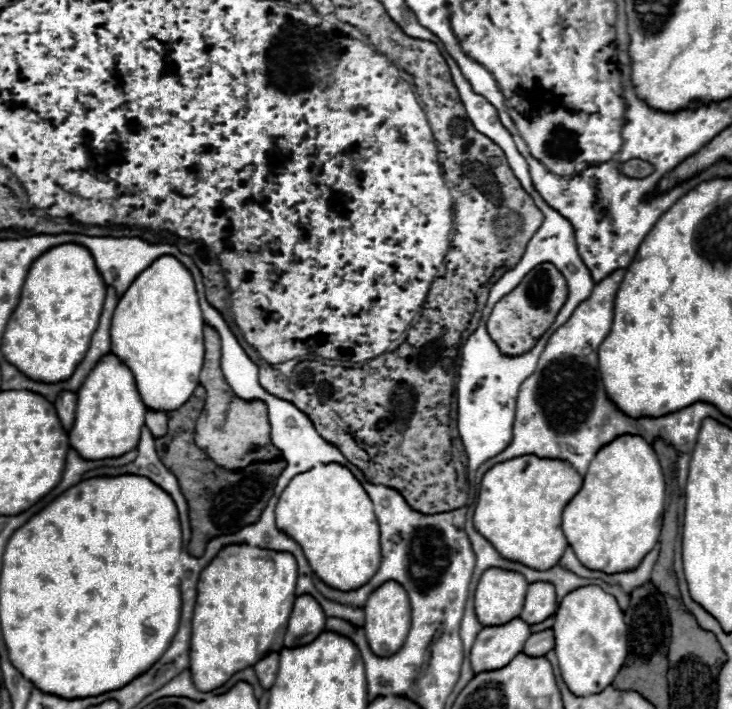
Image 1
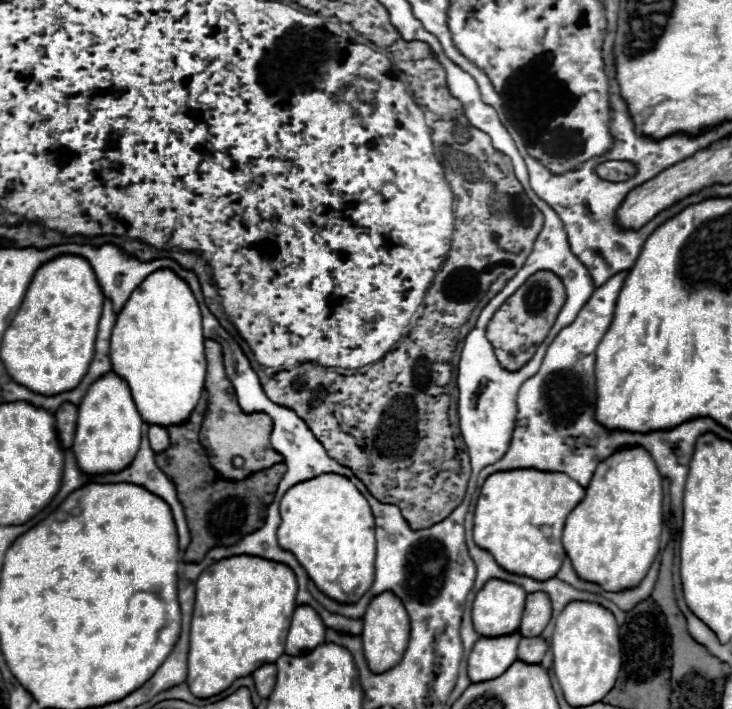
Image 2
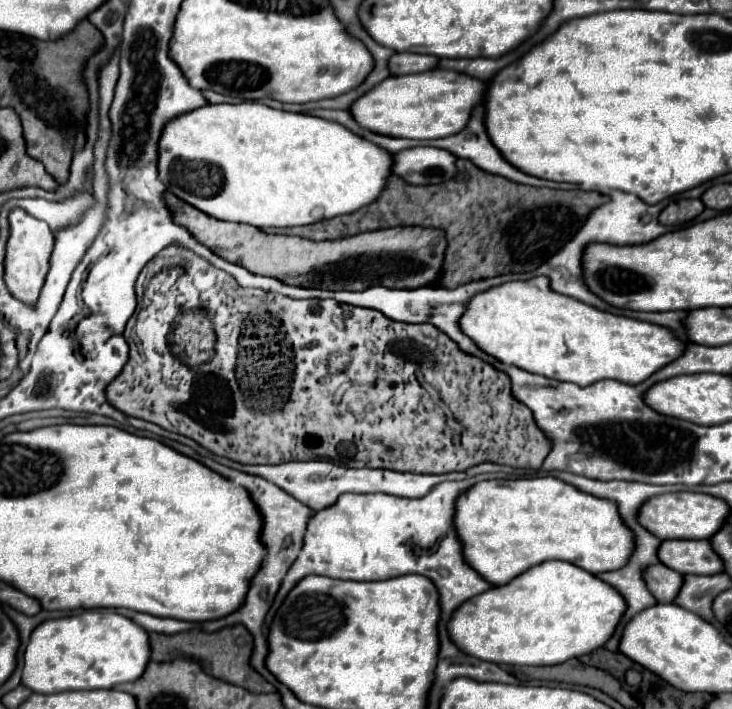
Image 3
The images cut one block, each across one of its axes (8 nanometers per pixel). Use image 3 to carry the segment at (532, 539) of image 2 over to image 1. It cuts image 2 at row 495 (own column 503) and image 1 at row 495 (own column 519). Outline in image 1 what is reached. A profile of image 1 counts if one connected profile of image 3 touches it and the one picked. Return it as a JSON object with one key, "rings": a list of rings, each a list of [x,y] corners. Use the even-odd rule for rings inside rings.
{"rings":[[[520,456],[490,468],[480,484],[478,504],[474,510],[474,528],[490,540],[490,544],[500,552],[500,556],[508,556],[508,560],[520,560],[520,564],[528,564],[530,568],[552,568],[556,560],[568,548],[568,542],[562,532],[562,512],[582,488],[582,476],[572,472],[572,468],[562,460],[544,460],[538,456]]]}

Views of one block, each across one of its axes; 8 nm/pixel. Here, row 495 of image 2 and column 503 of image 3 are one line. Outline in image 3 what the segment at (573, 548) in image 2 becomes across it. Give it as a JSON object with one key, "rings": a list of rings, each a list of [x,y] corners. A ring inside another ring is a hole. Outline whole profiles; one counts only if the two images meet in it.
{"rings":[[[544,562],[514,578],[510,584],[494,586],[486,594],[478,594],[462,604],[454,612],[448,630],[452,642],[458,644],[462,652],[478,656],[480,660],[492,660],[496,664],[552,666],[602,648],[614,636],[624,612],[626,600],[622,600],[622,594],[604,580],[570,562]]]}

